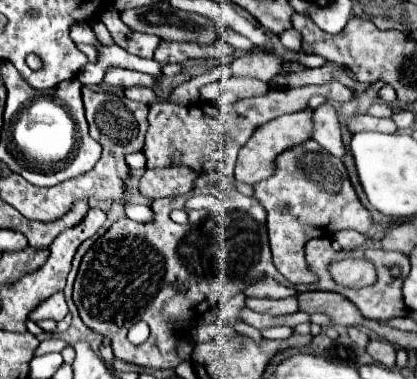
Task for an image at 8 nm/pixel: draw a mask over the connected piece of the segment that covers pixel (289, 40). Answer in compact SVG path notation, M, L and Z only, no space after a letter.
M286 29L286 31L282 31L278 37L280 37L282 45L284 45L286 49L290 49L290 51L296 51L296 49L302 47L302 37L300 37L300 33L298 33L296 29Z

